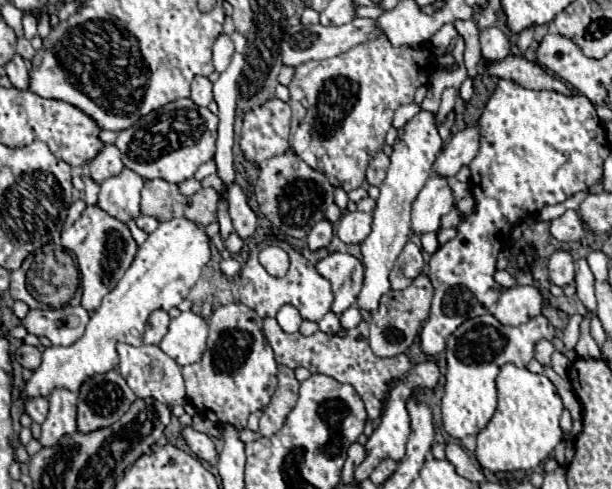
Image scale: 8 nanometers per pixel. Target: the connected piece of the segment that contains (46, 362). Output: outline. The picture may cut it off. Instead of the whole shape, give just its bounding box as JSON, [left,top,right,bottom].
[21,218,211,398]

